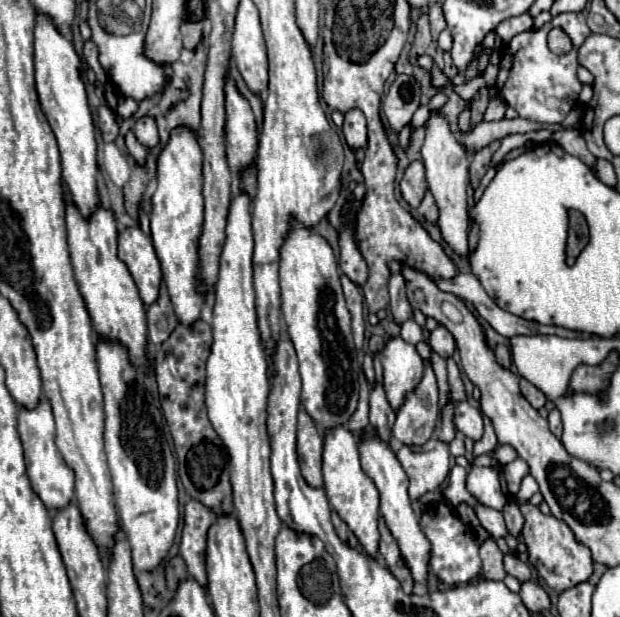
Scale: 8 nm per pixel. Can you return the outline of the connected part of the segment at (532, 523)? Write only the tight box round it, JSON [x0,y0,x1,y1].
[518,501,592,593]

